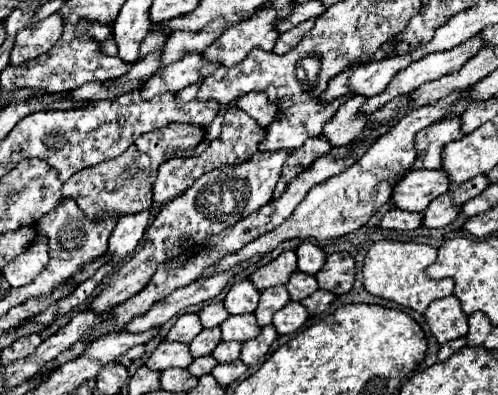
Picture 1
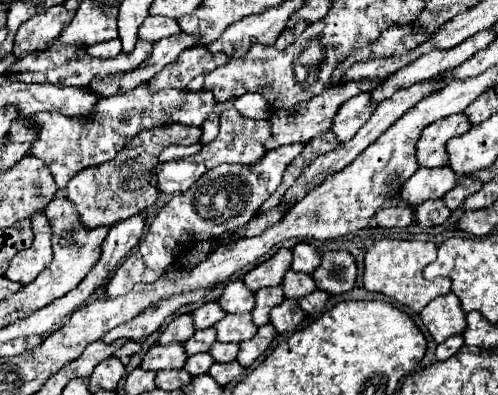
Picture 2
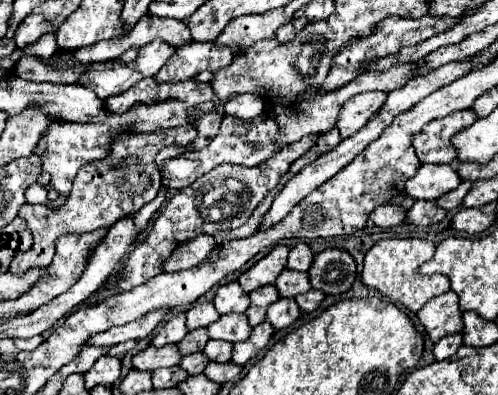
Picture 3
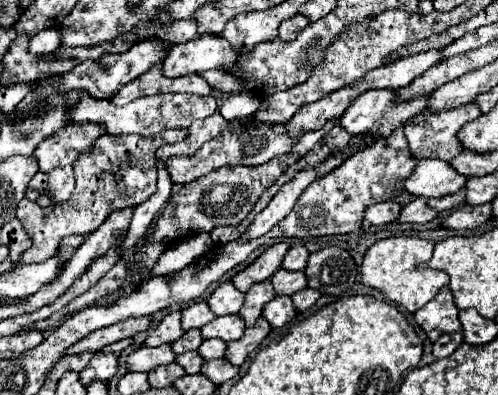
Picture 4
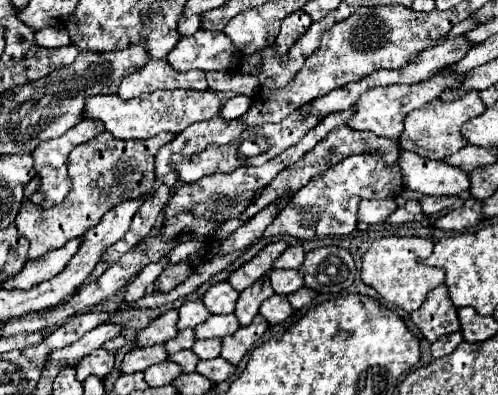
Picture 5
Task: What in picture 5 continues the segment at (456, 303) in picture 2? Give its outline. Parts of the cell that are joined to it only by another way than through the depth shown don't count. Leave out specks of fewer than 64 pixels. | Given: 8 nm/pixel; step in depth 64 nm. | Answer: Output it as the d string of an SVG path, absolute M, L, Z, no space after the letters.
M444 284L428 294L428 300L424 300L424 304L410 314L410 320L430 344L444 334L460 330L456 306L452 304Z

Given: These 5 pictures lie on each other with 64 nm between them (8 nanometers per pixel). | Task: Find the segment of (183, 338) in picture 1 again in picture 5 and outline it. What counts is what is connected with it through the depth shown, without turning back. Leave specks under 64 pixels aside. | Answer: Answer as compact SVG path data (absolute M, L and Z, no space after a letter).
M168 310L166 314L158 316L156 320L152 320L146 328L136 330L136 348L144 348L144 346L154 346L154 344L164 344L166 340L176 336L176 322L178 322L178 312L176 310Z

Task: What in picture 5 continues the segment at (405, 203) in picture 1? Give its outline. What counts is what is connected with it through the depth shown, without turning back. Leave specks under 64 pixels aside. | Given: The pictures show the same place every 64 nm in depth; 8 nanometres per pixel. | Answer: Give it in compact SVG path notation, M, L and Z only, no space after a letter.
M402 150L398 158L404 186L426 196L458 196L470 190L468 174L446 162L422 158L416 152Z

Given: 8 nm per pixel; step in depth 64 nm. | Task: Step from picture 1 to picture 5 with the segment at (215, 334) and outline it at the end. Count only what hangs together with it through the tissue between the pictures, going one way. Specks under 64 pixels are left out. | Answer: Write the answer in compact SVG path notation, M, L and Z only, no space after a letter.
M182 330L182 332L178 332L172 340L168 340L168 342L164 342L164 348L166 348L166 352L168 354L174 354L174 352L178 352L178 350L184 350L184 348L192 348L192 344L194 344L194 330Z

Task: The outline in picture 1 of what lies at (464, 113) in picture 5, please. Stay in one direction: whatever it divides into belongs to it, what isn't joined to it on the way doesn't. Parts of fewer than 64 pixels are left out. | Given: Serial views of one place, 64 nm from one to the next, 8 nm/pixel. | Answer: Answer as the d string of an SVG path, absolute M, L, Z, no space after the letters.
M460 116L444 118L416 134L416 162L414 168L436 170L442 164L442 150L448 142L460 140L462 134L462 120Z

